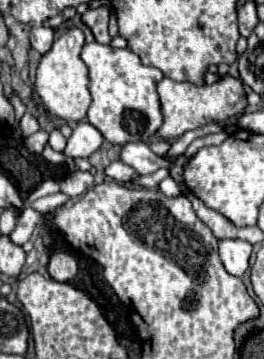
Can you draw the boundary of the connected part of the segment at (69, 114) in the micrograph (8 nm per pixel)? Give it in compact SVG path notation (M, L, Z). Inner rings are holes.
M71 27L53 41L51 49L41 55L41 61L37 65L35 89L37 89L39 99L51 113L55 113L59 119L63 119L69 125L83 121L91 105L91 93L87 89L89 73L85 69L85 63L79 57L83 43L85 43L83 31L77 27Z

